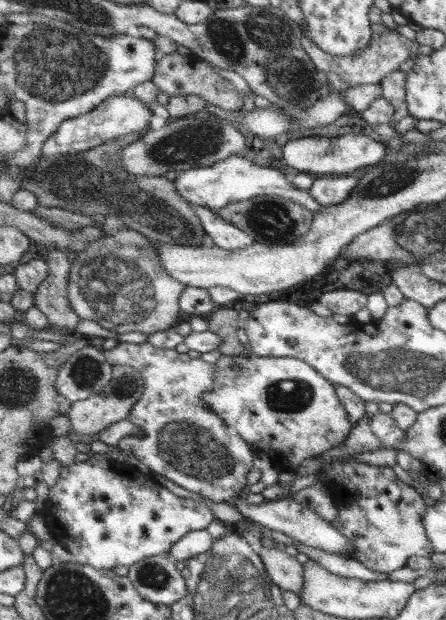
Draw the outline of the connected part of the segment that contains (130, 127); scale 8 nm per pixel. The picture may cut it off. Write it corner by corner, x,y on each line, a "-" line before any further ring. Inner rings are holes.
125,95
109,98
101,104
96,111
89,112
77,119
66,121
60,131
56,133
44,147
45,157
61,157
74,153
87,153
109,142
115,141
119,136
144,134
149,132
149,120
153,112
135,96
129,98

